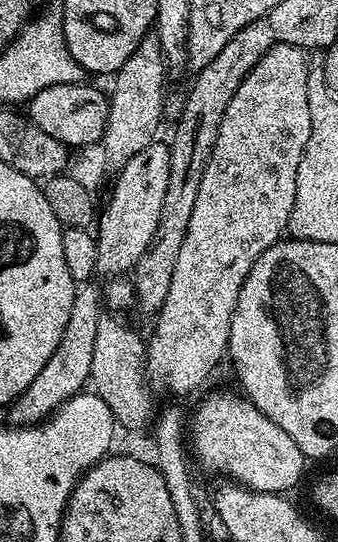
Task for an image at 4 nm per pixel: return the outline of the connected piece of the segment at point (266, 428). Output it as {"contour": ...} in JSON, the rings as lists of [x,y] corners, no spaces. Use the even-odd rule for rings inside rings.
{"contour":[[[209,393],[201,401],[201,406],[193,413],[193,423],[187,429],[187,437],[191,442],[192,460],[198,461],[209,473],[226,473],[230,482],[244,485],[257,493],[288,494],[301,481],[305,473],[307,458],[299,451],[299,443],[279,427],[279,423],[271,423],[263,411],[253,406],[252,401],[244,396],[236,397],[233,393]]]}

